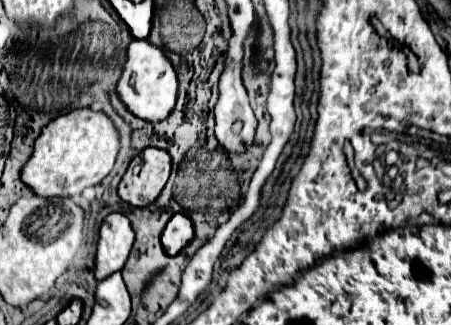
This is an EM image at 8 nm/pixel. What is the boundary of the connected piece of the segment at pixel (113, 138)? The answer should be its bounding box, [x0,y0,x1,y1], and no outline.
[22,108,118,198]

